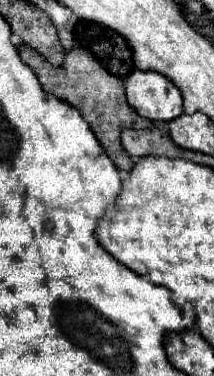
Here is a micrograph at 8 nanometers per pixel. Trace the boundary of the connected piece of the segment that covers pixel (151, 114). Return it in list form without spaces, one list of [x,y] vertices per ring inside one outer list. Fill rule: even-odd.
[[[133,71],[125,83],[129,105],[149,121],[173,121],[183,115],[181,91],[161,73]]]

